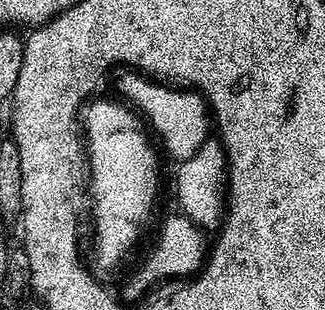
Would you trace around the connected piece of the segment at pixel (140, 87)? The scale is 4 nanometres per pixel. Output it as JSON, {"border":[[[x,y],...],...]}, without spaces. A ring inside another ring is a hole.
{"border":[[[124,70],[116,80],[116,86],[122,97],[154,126],[167,152],[181,162],[192,156],[209,139],[208,128],[212,126],[210,111],[205,99],[195,91],[175,88],[148,79],[136,70]]]}

